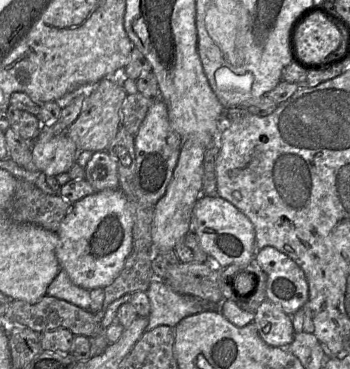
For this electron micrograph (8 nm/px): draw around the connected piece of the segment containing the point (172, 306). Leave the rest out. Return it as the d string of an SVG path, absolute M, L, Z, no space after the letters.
M156 276L146 290L151 311L148 316L146 331L159 325L175 327L187 316L199 313L209 307L218 307L220 303L209 303L191 295L174 292L162 279Z

